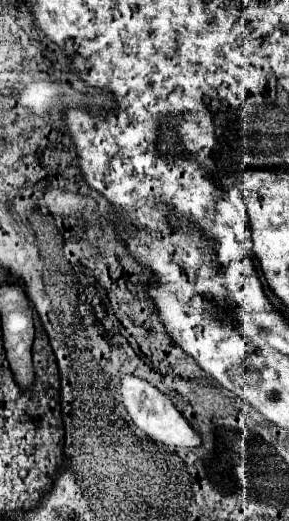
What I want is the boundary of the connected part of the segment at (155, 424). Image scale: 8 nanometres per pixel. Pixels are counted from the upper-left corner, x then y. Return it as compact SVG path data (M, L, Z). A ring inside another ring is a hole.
M131 375L123 377L121 379L121 393L123 393L123 405L129 411L129 415L133 417L135 425L139 429L143 429L153 441L165 441L165 445L189 447L189 449L195 449L201 445L199 433L181 415L181 411L173 405L173 401L165 393L159 393L159 389L153 387L151 383L147 383L145 379L131 377Z

